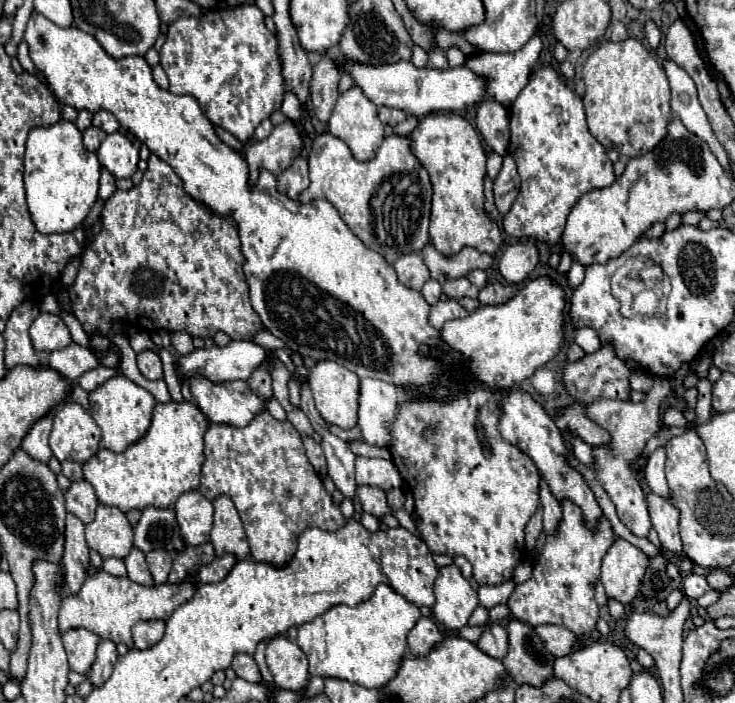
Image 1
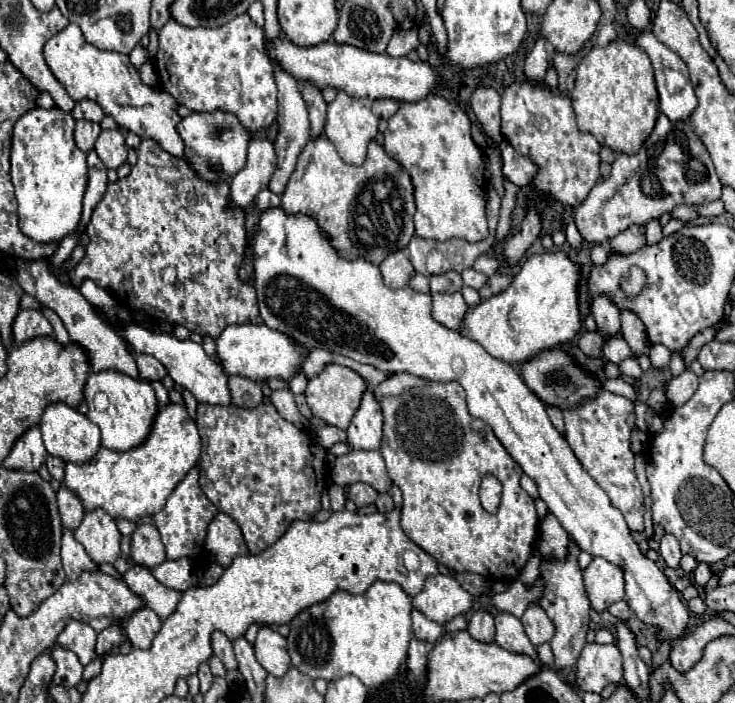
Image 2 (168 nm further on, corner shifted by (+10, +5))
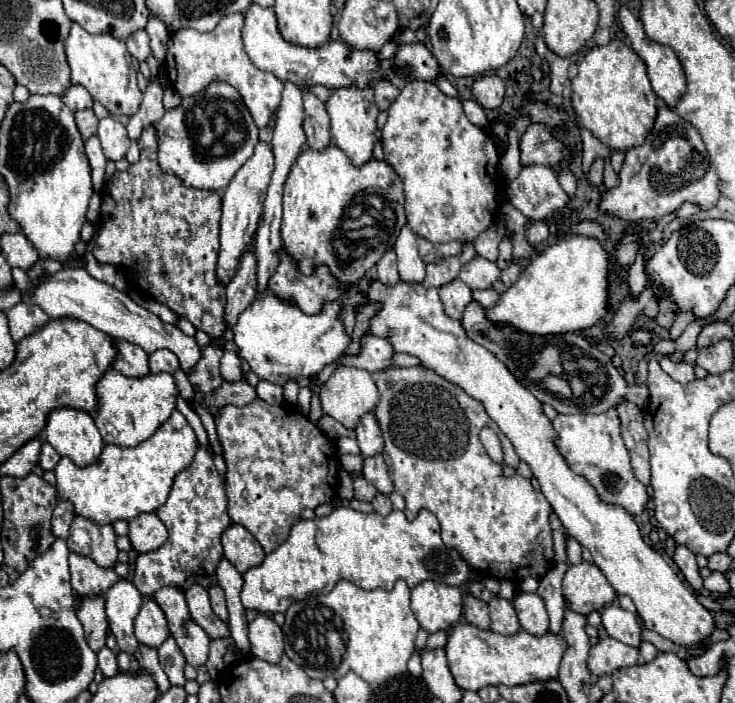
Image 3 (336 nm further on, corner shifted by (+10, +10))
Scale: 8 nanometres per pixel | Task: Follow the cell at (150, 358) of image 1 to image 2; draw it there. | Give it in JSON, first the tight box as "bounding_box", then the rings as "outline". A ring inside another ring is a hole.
{"bounding_box":[136,355,168,381],"outline":[[[136,355],[136,363],[138,363],[138,369],[140,369],[140,377],[142,379],[162,381],[168,375],[166,367],[158,359],[154,359],[152,355]]]}

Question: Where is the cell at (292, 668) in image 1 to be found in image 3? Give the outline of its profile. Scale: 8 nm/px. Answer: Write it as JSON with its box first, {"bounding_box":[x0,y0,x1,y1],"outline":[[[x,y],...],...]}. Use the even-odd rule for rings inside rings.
{"bounding_box":[248,614,284,664],"outline":[[[258,614],[248,628],[250,650],[256,658],[266,660],[270,664],[280,662],[284,654],[284,636],[280,626],[272,620],[272,616]]]}

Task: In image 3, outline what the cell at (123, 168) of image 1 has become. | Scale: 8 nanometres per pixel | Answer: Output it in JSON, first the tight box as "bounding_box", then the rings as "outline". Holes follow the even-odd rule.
{"bounding_box":[98,116,130,162],"outline":[[[108,116],[108,118],[100,120],[98,138],[102,142],[102,150],[108,160],[118,162],[126,156],[128,146],[130,146],[130,138],[126,134],[126,128],[116,118]]]}

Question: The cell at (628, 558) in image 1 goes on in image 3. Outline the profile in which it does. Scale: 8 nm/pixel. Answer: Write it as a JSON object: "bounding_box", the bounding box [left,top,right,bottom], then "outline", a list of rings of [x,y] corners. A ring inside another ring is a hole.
{"bounding_box":[562,560,618,614],"outline":[[[586,560],[568,568],[562,586],[568,608],[580,614],[590,614],[592,610],[600,612],[618,596],[602,570]]]}

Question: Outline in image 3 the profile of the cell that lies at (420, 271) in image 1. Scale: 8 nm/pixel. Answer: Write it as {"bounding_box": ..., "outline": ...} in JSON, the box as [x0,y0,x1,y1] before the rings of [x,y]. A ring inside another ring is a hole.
{"bounding_box":[376,250,400,284],"outline":[[[388,250],[380,262],[376,264],[376,270],[378,270],[378,280],[382,284],[396,284],[400,282],[400,276],[398,276],[398,266],[396,266],[396,252],[394,250]]]}

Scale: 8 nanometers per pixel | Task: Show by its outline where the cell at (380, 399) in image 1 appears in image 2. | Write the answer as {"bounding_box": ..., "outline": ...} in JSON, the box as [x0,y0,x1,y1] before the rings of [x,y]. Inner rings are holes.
{"bounding_box":[348,391,382,451],"outline":[[[366,391],[360,409],[352,417],[348,427],[348,443],[352,449],[376,451],[382,441],[382,411],[376,403],[372,391]]]}

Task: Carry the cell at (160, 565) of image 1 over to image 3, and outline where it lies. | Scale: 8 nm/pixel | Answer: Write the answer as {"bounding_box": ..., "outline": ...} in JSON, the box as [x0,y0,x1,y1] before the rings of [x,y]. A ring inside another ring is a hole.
{"bounding_box":[128,512,168,554],"outline":[[[148,512],[130,520],[128,538],[132,542],[132,548],[138,554],[146,554],[146,552],[158,550],[166,542],[168,532],[160,522],[160,518],[154,512]]]}

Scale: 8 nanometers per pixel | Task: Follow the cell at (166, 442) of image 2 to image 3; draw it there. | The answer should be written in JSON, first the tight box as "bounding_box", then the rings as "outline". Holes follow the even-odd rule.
{"bounding_box":[54,410,198,524],"outline":[[[174,410],[166,424],[154,436],[134,448],[104,446],[100,458],[90,466],[76,466],[70,458],[62,458],[54,470],[56,490],[62,500],[74,504],[76,514],[98,524],[112,524],[116,520],[130,522],[138,514],[156,512],[168,498],[176,474],[190,466],[198,450],[198,440],[186,418]]]}

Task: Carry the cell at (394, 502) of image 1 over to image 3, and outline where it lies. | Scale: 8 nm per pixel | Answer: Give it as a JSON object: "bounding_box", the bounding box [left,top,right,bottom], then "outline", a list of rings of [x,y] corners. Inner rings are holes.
{"bounding_box":[372,494,392,516],"outline":[[[378,494],[378,496],[372,500],[372,506],[374,506],[374,510],[376,510],[378,514],[382,514],[382,516],[386,516],[386,514],[392,512],[392,502],[390,502],[390,498],[388,498],[386,494]]]}

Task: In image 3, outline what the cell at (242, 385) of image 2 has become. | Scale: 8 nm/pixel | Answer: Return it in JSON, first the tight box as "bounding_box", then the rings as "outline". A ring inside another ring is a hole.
{"bounding_box":[214,380,256,408],"outline":[[[246,380],[240,382],[222,382],[220,390],[214,394],[214,404],[220,408],[224,404],[250,404],[256,398],[256,388]]]}

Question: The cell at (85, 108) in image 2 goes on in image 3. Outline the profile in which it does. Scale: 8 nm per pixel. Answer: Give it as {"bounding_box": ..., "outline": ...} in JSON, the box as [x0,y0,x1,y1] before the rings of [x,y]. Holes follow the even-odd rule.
{"bounding_box":[62,86,92,110],"outline":[[[70,86],[68,92],[62,96],[64,104],[70,108],[70,110],[86,110],[86,108],[92,108],[92,96],[90,92],[84,88],[84,86]]]}

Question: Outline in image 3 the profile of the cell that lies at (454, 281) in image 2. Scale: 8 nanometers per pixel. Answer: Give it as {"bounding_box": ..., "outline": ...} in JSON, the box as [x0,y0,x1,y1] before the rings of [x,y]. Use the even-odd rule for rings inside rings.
{"bounding_box":[422,256,462,288],"outline":[[[456,256],[442,258],[440,262],[434,262],[434,264],[426,264],[426,278],[422,284],[428,288],[440,288],[452,282],[458,276],[460,268],[462,268],[462,262]]]}

